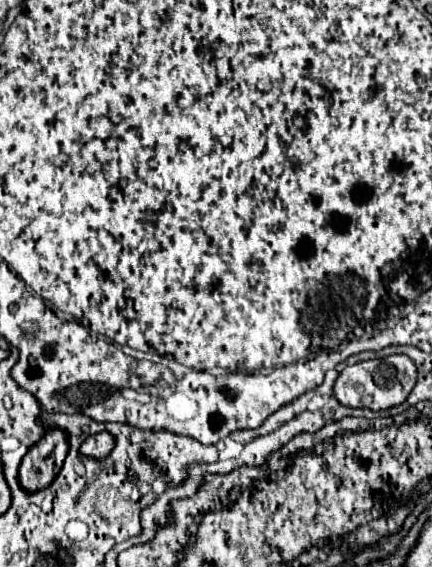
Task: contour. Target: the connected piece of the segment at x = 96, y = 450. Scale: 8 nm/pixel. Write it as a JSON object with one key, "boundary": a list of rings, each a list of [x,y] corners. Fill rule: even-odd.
{"boundary":[[[98,432],[82,442],[80,452],[90,458],[104,458],[112,452],[112,448],[114,448],[114,436],[110,436],[110,432]]]}

